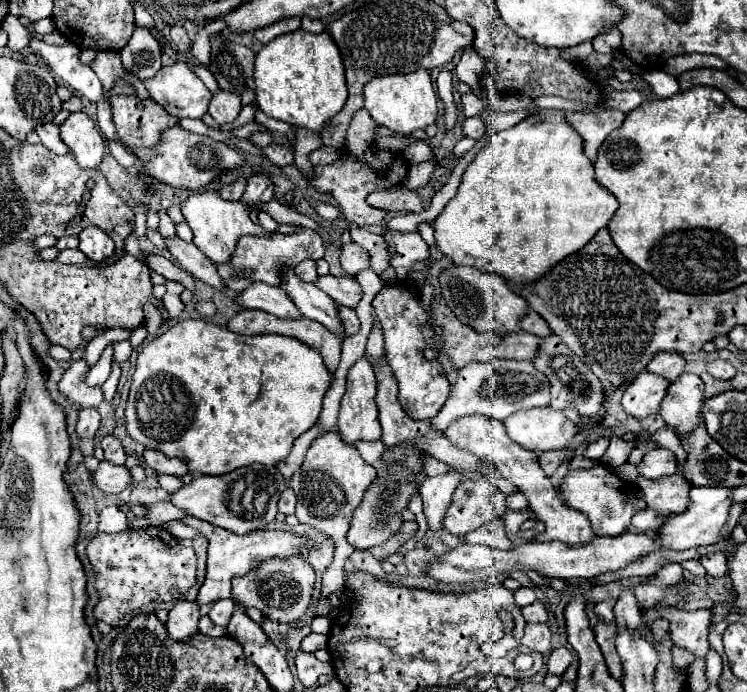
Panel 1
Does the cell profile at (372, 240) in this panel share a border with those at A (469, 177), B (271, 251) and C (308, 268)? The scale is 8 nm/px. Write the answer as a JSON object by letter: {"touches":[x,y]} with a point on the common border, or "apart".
{"A":"apart","B":"apart","C":"apart"}

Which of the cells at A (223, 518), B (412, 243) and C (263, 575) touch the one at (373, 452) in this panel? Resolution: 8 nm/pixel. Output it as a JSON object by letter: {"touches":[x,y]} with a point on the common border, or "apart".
{"A":"apart","B":"apart","C":"apart"}

